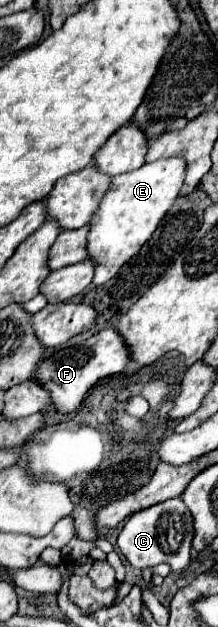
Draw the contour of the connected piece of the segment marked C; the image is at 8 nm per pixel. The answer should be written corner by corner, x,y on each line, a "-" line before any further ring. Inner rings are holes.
176,497
130,515
118,535
118,547
122,555
128,559
128,563
136,569
166,563
170,565
172,573
180,573
190,563
190,549
194,539
192,535
194,535
194,517
190,515
190,509
184,505
184,501

